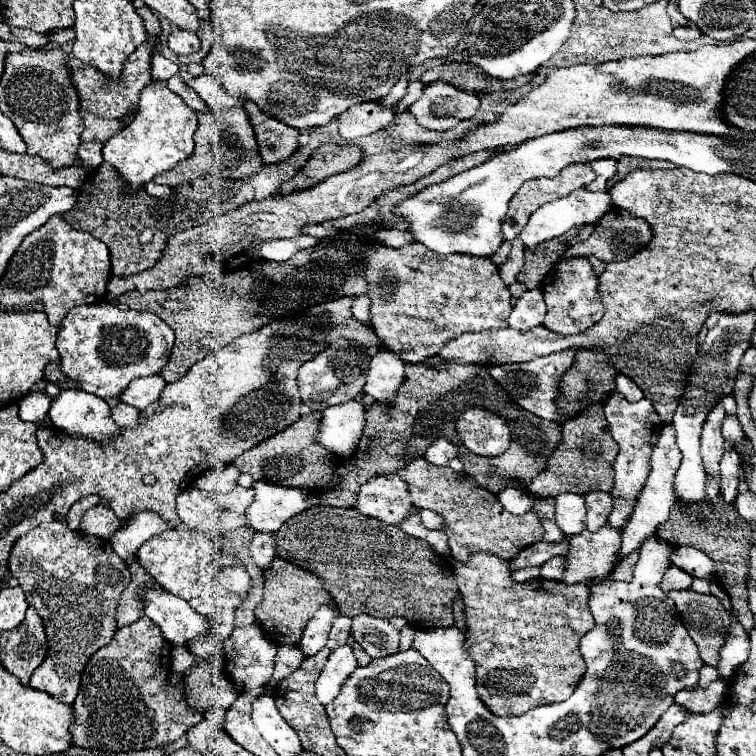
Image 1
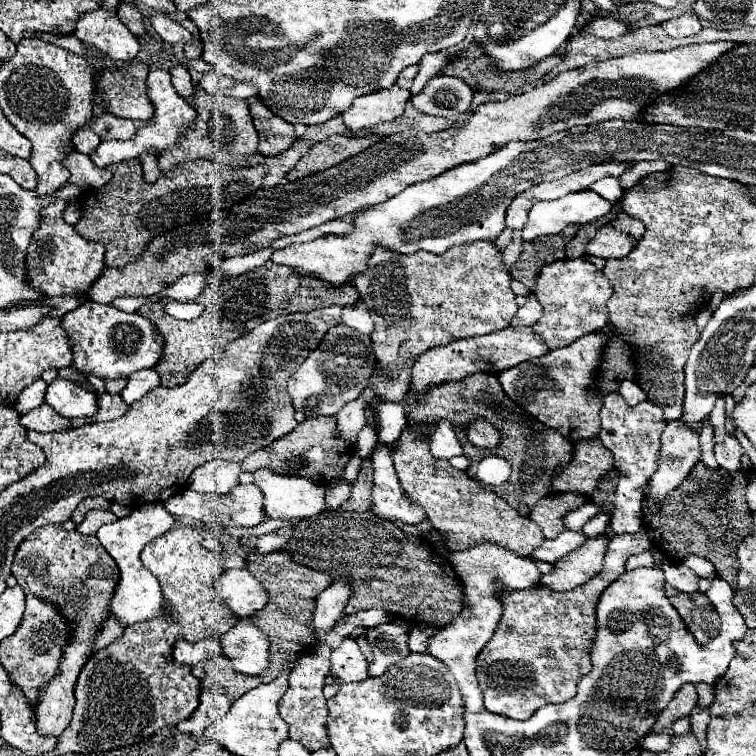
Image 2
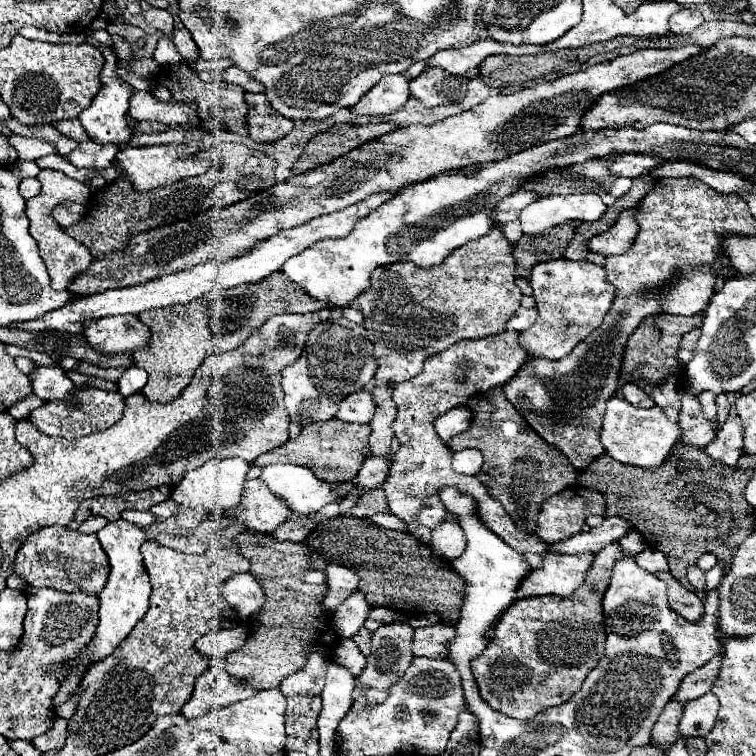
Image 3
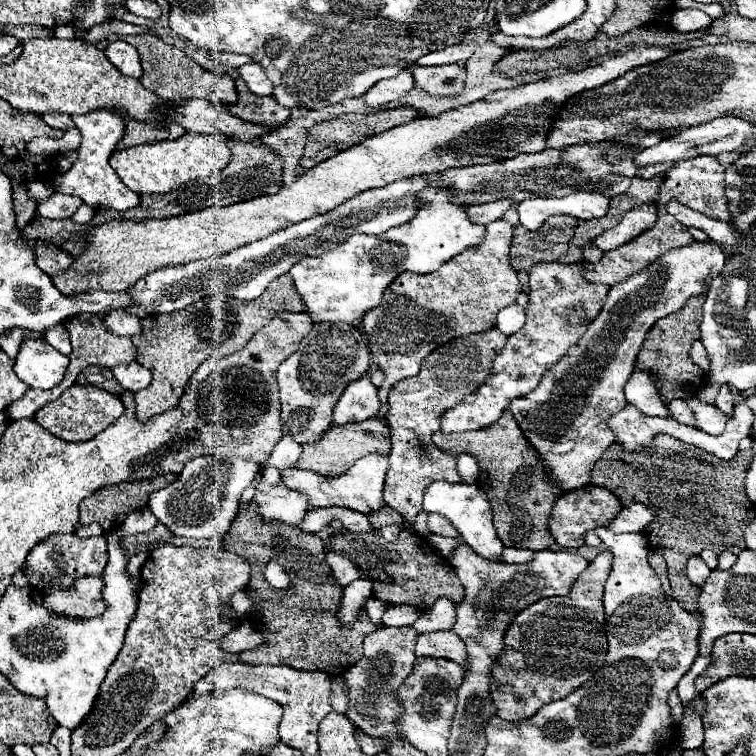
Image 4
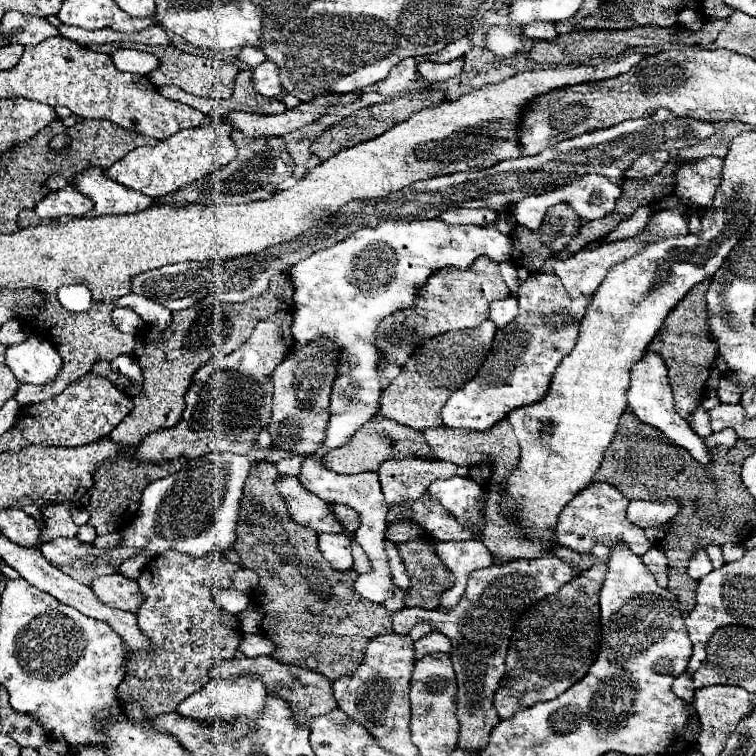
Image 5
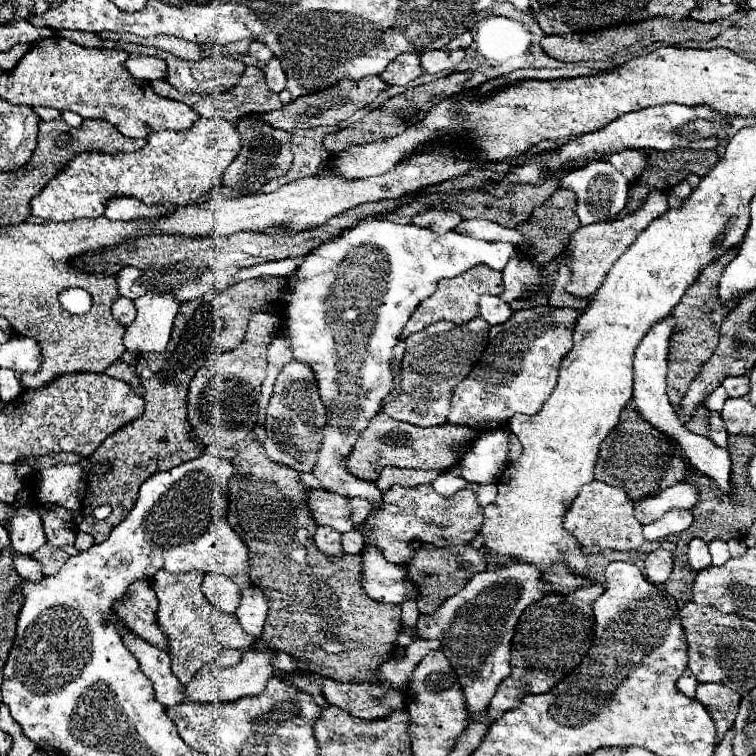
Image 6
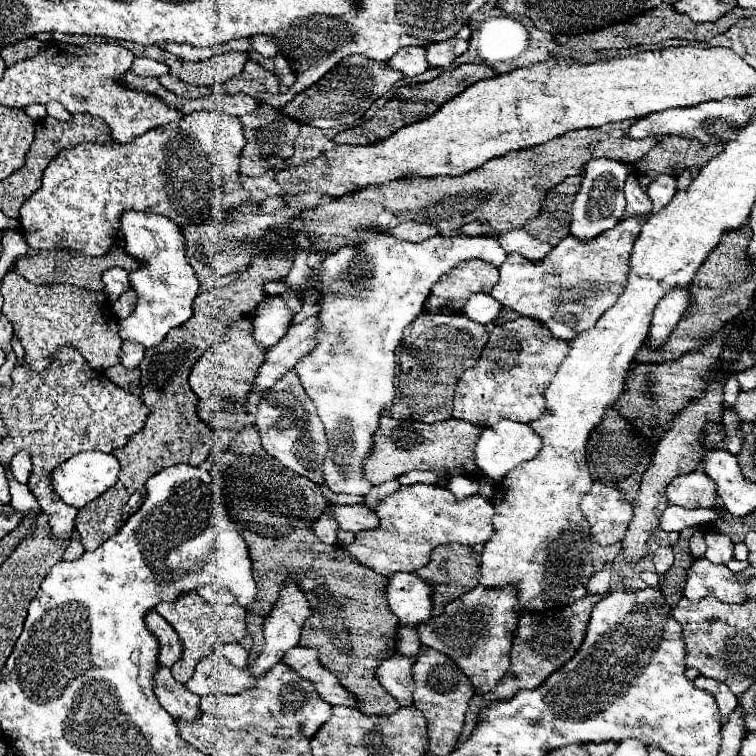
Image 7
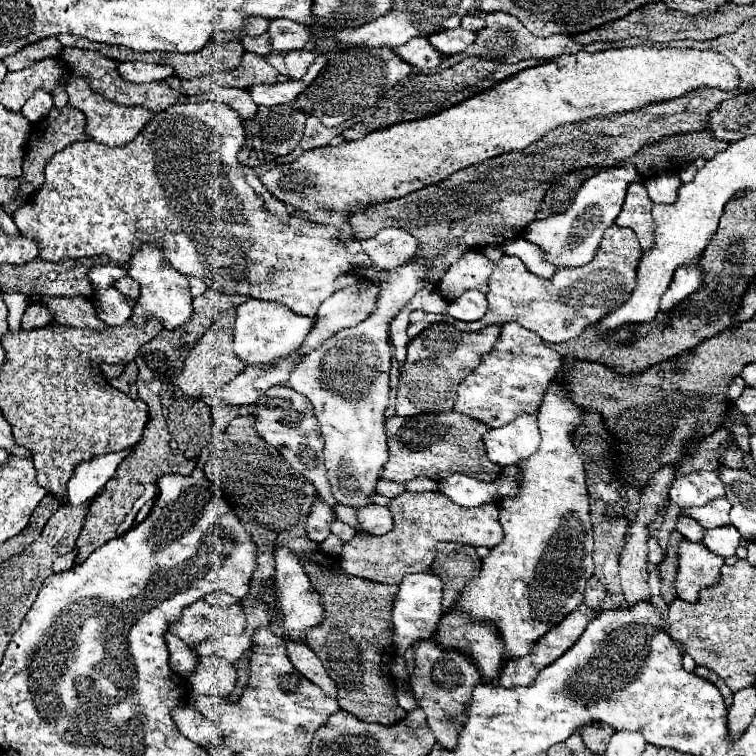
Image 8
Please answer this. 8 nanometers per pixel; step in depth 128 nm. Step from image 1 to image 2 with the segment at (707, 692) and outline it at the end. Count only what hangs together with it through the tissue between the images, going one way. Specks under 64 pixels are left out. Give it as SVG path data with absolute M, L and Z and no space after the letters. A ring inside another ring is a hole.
M696 706L692 710L690 718L692 718L692 726L696 726L694 732L700 738L700 744L702 744L702 750L704 750L704 746L706 746L706 728L708 728L708 722L710 722L708 708L706 706Z

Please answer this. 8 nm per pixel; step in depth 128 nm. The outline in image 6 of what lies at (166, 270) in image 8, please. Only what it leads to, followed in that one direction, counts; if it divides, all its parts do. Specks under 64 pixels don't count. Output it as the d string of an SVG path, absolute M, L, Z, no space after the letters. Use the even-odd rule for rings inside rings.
M108 198L104 216L110 220L136 220L136 218L158 218L160 214L168 214L168 206L164 204L144 204L138 198ZM154 291L147 292L142 298L136 298L134 306L138 314L136 320L126 328L123 340L126 352L120 356L122 362L128 362L130 366L136 364L136 354L140 352L166 350L180 302L174 296Z

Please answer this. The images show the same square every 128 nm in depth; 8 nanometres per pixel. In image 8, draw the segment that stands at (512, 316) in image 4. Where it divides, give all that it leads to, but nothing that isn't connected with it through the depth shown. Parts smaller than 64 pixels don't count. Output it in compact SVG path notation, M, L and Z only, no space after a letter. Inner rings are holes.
M478 290L464 292L460 298L450 302L450 306L448 306L448 314L452 318L464 320L464 322L480 320L480 318L484 318L486 312L488 312L486 296L482 292L478 292Z

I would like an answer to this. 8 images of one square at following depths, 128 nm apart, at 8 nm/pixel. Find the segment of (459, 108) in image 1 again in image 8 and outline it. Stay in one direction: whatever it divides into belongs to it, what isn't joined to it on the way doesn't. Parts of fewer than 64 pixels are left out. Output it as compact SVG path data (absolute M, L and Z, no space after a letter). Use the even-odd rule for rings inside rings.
M456 28L456 30L442 30L440 34L432 34L432 38L428 40L440 52L440 56L448 58L462 54L476 40L476 34L464 28Z

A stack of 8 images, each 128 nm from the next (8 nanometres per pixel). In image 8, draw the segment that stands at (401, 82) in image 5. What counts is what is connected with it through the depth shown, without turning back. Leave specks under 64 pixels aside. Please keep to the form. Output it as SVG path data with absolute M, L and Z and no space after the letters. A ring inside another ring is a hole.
M426 38L408 40L404 46L400 46L400 50L396 50L396 54L416 70L430 70L430 68L438 66L442 60L440 54L436 54L436 50L432 50L432 46Z

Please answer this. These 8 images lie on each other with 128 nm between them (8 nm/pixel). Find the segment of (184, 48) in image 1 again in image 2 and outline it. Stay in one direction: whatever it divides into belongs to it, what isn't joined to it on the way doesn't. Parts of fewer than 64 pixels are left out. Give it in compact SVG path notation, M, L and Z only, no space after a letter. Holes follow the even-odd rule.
M156 14L156 16L150 18L150 22L152 22L154 30L162 36L162 40L168 42L168 44L182 44L184 46L184 44L194 42L192 34L188 30L184 30L178 22L168 18L166 14Z

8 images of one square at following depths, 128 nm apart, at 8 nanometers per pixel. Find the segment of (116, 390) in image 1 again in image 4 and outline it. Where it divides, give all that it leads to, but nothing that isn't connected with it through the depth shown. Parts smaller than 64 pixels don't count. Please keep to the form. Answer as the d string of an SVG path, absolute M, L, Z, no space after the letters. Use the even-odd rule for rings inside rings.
M112 310L106 318L104 318L104 326L118 334L118 336L126 336L126 338L132 338L132 336L138 336L142 332L142 326L140 326L140 320L132 314L126 314L122 310Z

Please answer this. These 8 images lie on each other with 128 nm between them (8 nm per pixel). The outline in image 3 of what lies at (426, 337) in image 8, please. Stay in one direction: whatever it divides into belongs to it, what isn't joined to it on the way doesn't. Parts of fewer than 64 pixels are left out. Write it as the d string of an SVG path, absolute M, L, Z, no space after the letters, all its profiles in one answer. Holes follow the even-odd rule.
M504 332L480 340L460 340L452 344L448 350L430 356L424 362L424 370L418 376L396 386L394 402L398 408L398 416L394 420L394 436L400 442L400 450L392 460L388 480L382 484L382 488L386 492L390 512L402 518L408 524L408 532L412 532L422 542L428 538L428 532L424 526L416 526L416 512L424 506L426 498L438 494L442 486L456 486L460 492L468 496L472 494L476 502L476 516L508 546L512 546L520 554L546 552L546 542L540 540L538 534L518 530L514 520L502 508L502 504L490 496L488 488L476 476L464 476L452 470L452 450L448 450L440 442L434 428L434 422L440 414L448 412L458 404L462 406L472 394L484 392L492 386L500 386L508 378L512 378L516 370L524 364L526 356L528 354L520 346L516 332Z

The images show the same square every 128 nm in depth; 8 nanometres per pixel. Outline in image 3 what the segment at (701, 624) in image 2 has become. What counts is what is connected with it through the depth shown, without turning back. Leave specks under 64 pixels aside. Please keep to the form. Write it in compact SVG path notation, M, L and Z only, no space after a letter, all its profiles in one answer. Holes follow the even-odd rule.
M658 572L656 576L668 584L668 604L672 610L688 622L698 622L704 616L704 602L694 592L684 588L670 572Z

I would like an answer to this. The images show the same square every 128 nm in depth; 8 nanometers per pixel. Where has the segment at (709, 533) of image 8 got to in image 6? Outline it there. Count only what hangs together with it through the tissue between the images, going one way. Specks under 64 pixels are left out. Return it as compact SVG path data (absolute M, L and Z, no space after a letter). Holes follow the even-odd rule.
M712 540L712 542L708 544L708 548L710 548L710 554L712 554L712 564L714 564L714 566L724 566L726 560L730 558L728 546L726 546L724 540Z

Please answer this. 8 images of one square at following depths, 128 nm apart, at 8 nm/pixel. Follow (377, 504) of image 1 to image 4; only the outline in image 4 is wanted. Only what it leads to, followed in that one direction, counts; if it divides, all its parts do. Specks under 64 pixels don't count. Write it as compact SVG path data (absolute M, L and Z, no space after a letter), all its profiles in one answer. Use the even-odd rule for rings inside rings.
M504 220L490 222L488 228L486 228L486 238L480 246L466 248L464 252L460 252L452 260L444 262L436 272L430 272L430 274L402 272L384 290L382 304L366 312L364 322L362 322L364 324L364 336L366 336L368 348L374 356L374 360L376 360L378 368L384 372L384 384L378 388L378 396L380 396L378 418L382 422L386 422L386 416L388 416L388 390L396 382L400 382L404 378L412 378L414 374L418 374L420 364L424 362L424 358L432 350L436 350L438 346L442 346L444 342L450 342L454 338L460 338L460 336L466 336L466 334L478 334L478 332L494 328L496 326L496 314L504 306L516 304L516 298L522 292L522 284L516 276L516 270L510 264L512 232L514 232L514 228ZM428 514L428 530L432 534L440 534L440 536L450 536L450 538L458 536L456 528L440 514Z

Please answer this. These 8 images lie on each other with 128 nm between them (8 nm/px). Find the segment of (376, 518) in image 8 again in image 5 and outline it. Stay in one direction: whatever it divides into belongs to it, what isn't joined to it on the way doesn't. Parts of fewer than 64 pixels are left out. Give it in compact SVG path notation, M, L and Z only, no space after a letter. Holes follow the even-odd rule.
M278 476L274 482L280 496L286 500L292 520L300 526L310 526L318 534L340 534L344 532L342 524L332 516L330 504L322 502L318 496L308 492L296 476Z

